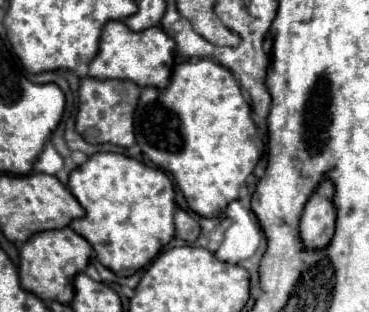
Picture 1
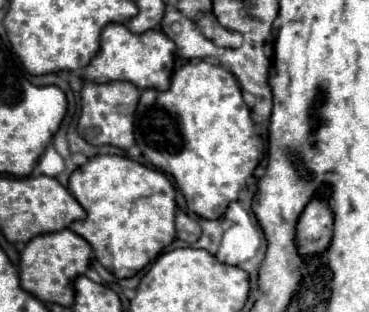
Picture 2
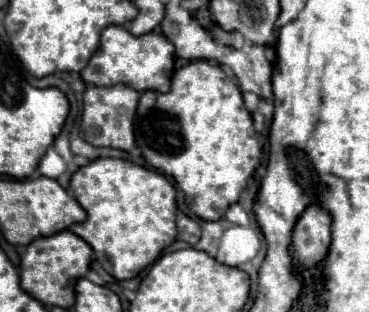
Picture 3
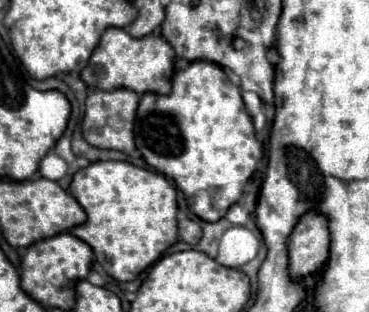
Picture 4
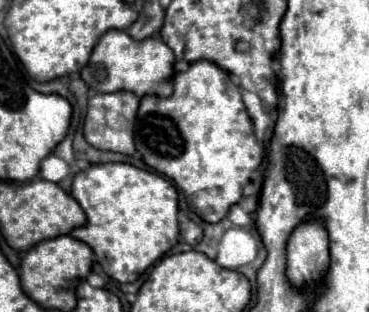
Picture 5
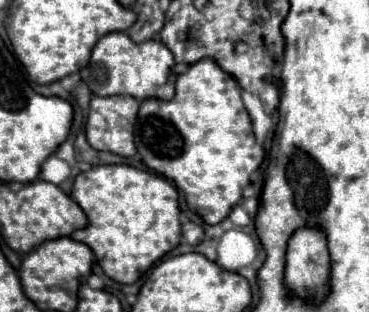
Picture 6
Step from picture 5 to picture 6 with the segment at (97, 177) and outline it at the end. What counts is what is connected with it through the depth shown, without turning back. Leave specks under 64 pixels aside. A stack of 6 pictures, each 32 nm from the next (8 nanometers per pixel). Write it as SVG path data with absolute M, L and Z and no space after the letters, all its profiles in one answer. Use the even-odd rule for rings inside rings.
M94 166L76 176L72 198L88 216L88 226L70 238L88 244L104 274L120 284L138 282L150 266L180 244L178 192L158 174L132 166Z

